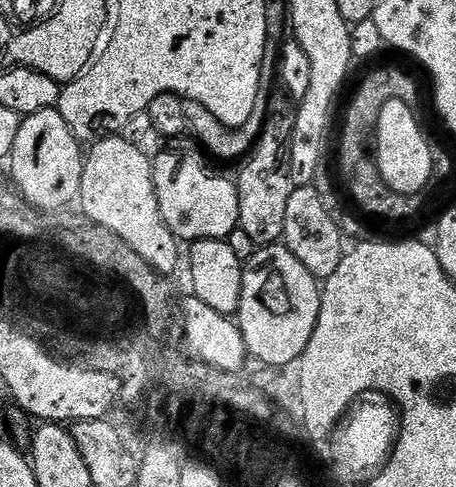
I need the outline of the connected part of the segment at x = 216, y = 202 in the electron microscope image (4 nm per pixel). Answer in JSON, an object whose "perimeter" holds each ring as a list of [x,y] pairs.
{"perimeter":[[[161,152],[153,160],[153,181],[165,224],[181,242],[229,240],[241,223],[241,195],[236,179],[232,175],[220,176],[197,152],[186,156]]]}

